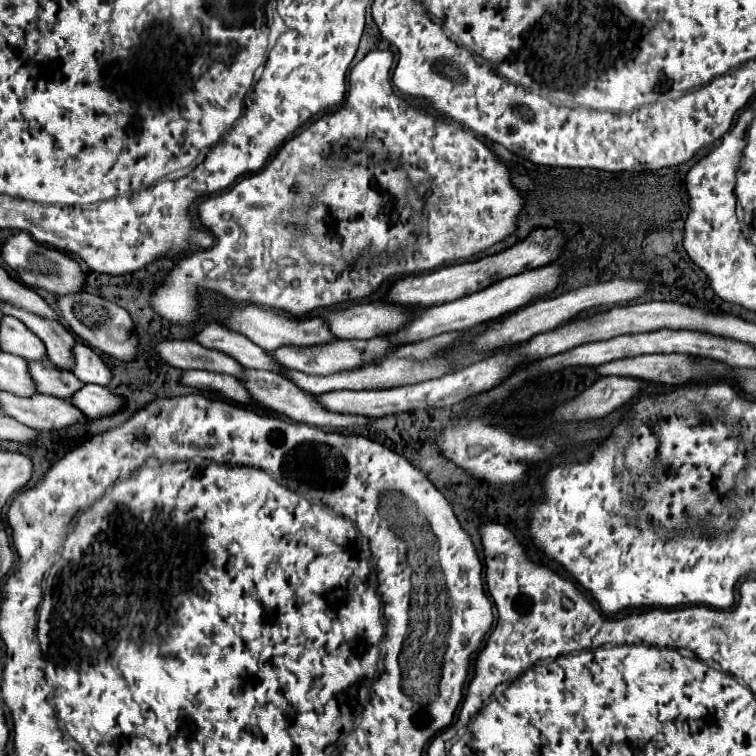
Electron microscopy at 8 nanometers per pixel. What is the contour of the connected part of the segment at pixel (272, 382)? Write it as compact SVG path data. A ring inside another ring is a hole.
M244 369L244 385L246 389L252 393L252 397L262 403L264 407L268 407L274 413L282 413L286 417L290 417L292 421L298 423L308 423L308 425L316 425L316 427L334 427L334 429L344 429L344 427L354 427L354 425L366 425L370 419L364 415L350 415L350 413L334 413L322 407L322 403L318 403L314 399L312 393L296 387L292 381L288 381L284 375L278 373L270 373L270 371L256 371L256 369Z

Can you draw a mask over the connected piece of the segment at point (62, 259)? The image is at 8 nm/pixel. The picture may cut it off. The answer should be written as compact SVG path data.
M18 233L10 237L2 247L2 257L18 273L20 281L28 287L38 287L54 295L76 295L76 293L82 293L86 285L86 273L82 271L78 261L68 257L64 251L58 251L54 247L46 247L34 241L26 233Z

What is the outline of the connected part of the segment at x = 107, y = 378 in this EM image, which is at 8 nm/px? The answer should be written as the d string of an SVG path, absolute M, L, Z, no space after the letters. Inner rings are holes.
M82 341L74 347L74 371L82 383L108 385L112 381L112 371L104 365L104 361Z

